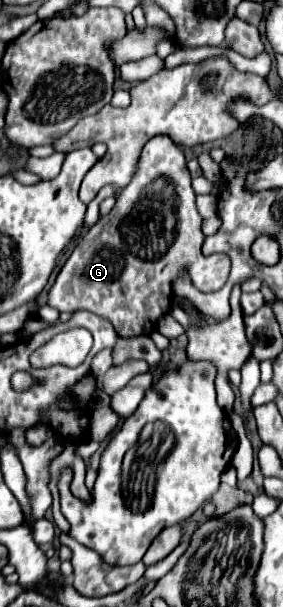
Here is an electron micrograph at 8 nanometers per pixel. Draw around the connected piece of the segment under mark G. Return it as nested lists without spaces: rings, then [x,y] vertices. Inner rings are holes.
[[[156,135],[152,137],[144,147],[142,147],[142,153],[140,153],[140,159],[138,159],[138,167],[136,167],[136,173],[132,177],[132,181],[118,193],[116,197],[116,205],[114,209],[106,215],[106,217],[100,217],[98,223],[94,227],[90,227],[90,231],[82,237],[82,241],[78,243],[78,247],[72,251],[70,259],[66,261],[66,265],[62,267],[54,287],[50,289],[50,295],[48,295],[48,305],[58,309],[58,311],[78,311],[78,309],[86,309],[86,311],[92,311],[100,317],[106,317],[114,323],[114,329],[120,337],[132,337],[132,335],[138,335],[138,333],[150,333],[154,327],[156,327],[156,321],[160,317],[164,317],[168,311],[170,311],[170,297],[172,297],[172,281],[174,277],[178,275],[178,271],[182,267],[188,267],[188,273],[190,273],[190,279],[192,283],[200,289],[200,291],[218,291],[224,283],[226,283],[226,277],[230,273],[230,259],[226,254],[213,254],[211,256],[204,256],[200,253],[200,247],[202,247],[202,241],[204,241],[204,235],[202,235],[202,217],[196,209],[196,195],[192,191],[192,185],[190,185],[190,173],[188,173],[188,167],[186,167],[186,159],[184,159],[184,153],[182,149],[170,139],[170,135]]]

